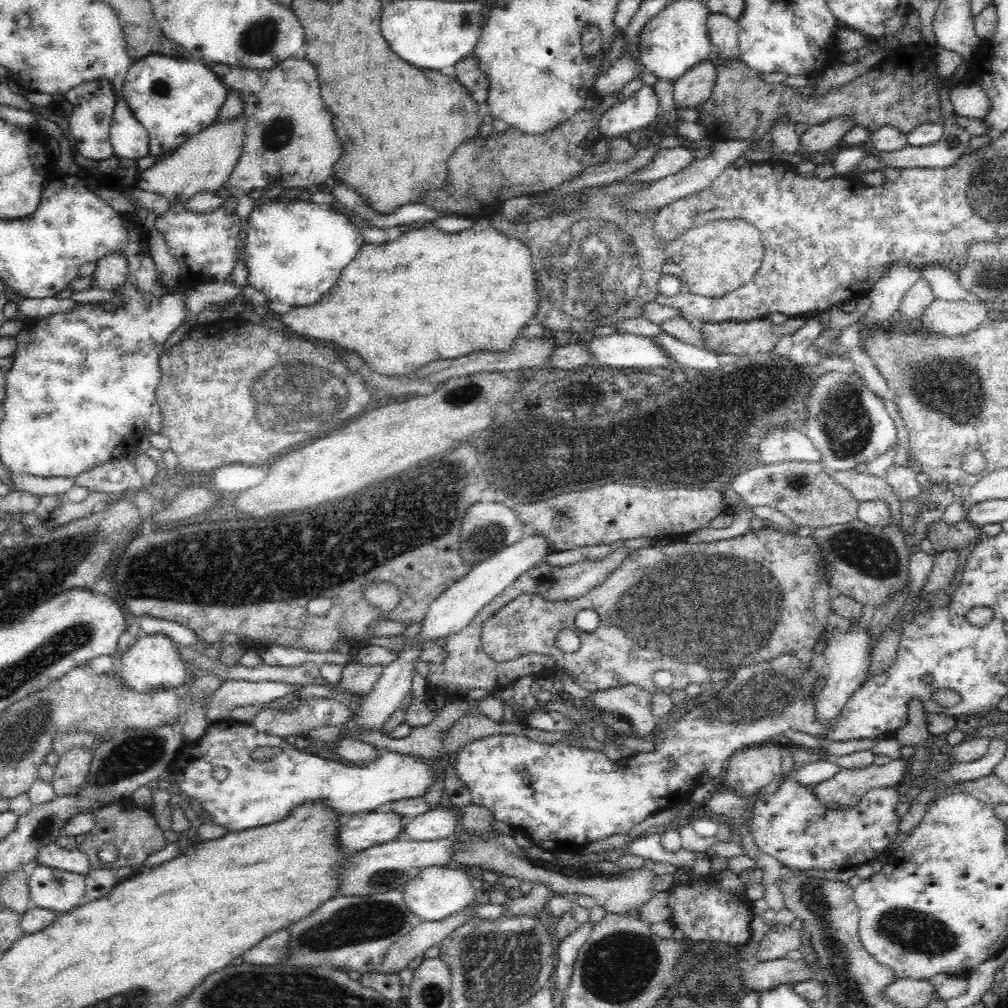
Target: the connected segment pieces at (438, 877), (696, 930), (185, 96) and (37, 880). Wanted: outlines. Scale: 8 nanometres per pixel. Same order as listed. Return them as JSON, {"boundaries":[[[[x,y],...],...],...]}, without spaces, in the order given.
{"boundaries":[[[[431,866],[421,870],[406,886],[403,899],[406,906],[423,921],[438,922],[470,906],[479,894],[472,887],[467,870],[456,867]]],[[[696,878],[693,883],[675,884],[675,887],[668,890],[671,897],[668,904],[673,915],[670,918],[671,924],[680,928],[685,938],[690,940],[712,940],[712,942],[724,942],[730,946],[737,944],[745,945],[750,939],[750,922],[752,922],[753,911],[748,909],[746,903],[738,897],[738,894],[729,892],[717,881],[713,883],[704,882]]],[[[152,54],[131,63],[122,95],[134,118],[149,134],[148,155],[156,158],[179,147],[192,134],[208,128],[228,93],[210,65]]],[[[38,865],[28,879],[31,904],[34,907],[70,912],[85,904],[85,876],[64,869]]]]}

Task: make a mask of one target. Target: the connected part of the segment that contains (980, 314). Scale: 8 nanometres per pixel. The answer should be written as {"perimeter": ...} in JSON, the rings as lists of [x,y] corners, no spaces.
{"perimeter":[[[935,300],[921,316],[925,332],[942,337],[964,337],[987,323],[990,312],[983,304]]]}

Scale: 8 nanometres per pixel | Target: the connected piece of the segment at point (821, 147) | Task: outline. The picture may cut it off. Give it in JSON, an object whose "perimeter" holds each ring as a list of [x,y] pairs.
{"perimeter":[[[848,117],[830,119],[821,125],[808,125],[808,128],[798,136],[799,148],[796,152],[812,156],[830,150],[832,146],[840,143],[844,133],[852,127],[852,121]]]}

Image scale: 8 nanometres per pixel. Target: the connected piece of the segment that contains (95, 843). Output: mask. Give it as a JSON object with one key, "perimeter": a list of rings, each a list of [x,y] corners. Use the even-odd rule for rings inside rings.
{"perimeter":[[[128,796],[116,803],[83,812],[90,813],[94,817],[94,824],[79,838],[77,850],[88,857],[92,869],[104,869],[108,866],[114,869],[122,868],[122,866],[140,866],[146,858],[163,850],[166,846],[167,841],[162,835],[163,830],[158,827],[153,815],[130,804]],[[102,846],[113,846],[117,851],[116,860],[112,864],[102,862],[100,858]]]}

